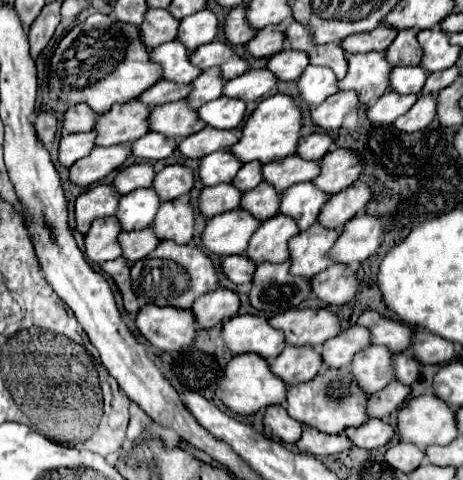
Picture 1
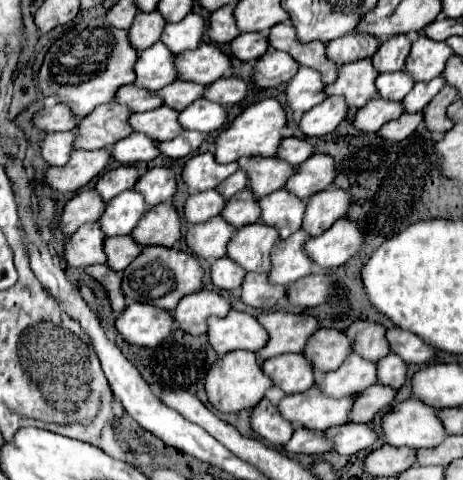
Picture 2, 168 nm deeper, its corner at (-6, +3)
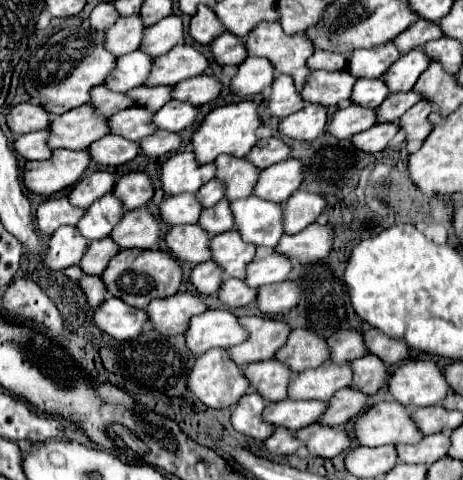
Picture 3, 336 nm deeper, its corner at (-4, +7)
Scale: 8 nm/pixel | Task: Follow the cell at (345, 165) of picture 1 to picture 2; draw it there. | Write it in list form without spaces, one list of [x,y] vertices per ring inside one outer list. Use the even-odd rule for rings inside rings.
[[[314,154],[298,166],[298,172],[288,180],[286,188],[294,192],[298,198],[306,200],[334,184],[336,176],[336,160],[328,154]]]

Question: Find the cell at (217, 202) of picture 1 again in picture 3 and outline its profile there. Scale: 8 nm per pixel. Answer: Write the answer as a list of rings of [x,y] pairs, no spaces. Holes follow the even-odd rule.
[[[178,194],[166,198],[160,206],[160,218],[168,226],[178,226],[178,224],[196,224],[200,216],[200,202],[196,194]]]

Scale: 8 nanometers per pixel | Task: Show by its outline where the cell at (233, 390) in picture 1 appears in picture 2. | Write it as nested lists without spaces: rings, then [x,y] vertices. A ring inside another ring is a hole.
[[[236,350],[222,356],[206,376],[206,392],[212,406],[220,412],[240,412],[254,408],[270,388],[270,378],[262,372],[256,354],[246,350]]]

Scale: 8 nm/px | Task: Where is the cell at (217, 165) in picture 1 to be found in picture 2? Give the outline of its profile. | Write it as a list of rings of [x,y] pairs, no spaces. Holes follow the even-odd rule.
[[[204,152],[204,154],[196,154],[192,156],[186,166],[184,166],[184,182],[188,184],[188,191],[191,194],[216,188],[218,184],[222,184],[222,180],[226,180],[228,176],[232,176],[238,170],[238,164],[218,164],[214,160],[212,152]]]

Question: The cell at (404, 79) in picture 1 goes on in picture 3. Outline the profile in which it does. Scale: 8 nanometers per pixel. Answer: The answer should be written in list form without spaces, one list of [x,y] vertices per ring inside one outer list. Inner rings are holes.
[[[376,78],[376,80],[356,80],[356,84],[352,88],[350,102],[366,106],[366,108],[378,108],[386,96],[388,96],[388,88],[380,78]]]

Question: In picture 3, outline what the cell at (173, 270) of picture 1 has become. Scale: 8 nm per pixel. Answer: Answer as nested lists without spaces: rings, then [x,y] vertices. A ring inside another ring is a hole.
[[[120,250],[108,264],[108,268],[102,272],[104,286],[108,292],[120,300],[124,300],[128,306],[134,308],[146,308],[150,300],[172,296],[180,290],[182,284],[182,270],[176,258],[172,258],[168,252],[160,250]]]

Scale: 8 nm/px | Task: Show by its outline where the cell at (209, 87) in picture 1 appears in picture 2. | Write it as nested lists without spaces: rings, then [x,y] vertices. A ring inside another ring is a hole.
[[[178,80],[162,90],[158,90],[156,94],[164,98],[164,104],[174,108],[174,110],[182,110],[186,106],[190,106],[194,100],[202,98],[208,86],[200,86],[194,82],[186,82],[186,80]]]

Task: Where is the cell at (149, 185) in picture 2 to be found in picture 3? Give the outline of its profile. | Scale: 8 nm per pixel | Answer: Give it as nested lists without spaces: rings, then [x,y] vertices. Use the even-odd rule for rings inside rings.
[[[130,172],[118,178],[118,182],[112,188],[112,194],[120,198],[120,202],[124,204],[124,210],[136,210],[152,198],[154,188],[146,172]]]

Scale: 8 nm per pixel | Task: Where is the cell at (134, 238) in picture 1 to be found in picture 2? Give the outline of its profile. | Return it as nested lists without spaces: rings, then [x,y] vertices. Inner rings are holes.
[[[114,236],[104,240],[104,252],[112,270],[124,270],[142,252],[142,246],[132,236]]]

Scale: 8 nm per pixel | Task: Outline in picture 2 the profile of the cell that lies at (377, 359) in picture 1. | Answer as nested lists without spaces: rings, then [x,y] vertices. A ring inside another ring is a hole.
[[[352,352],[344,360],[344,364],[338,370],[328,372],[318,386],[324,394],[332,398],[344,398],[350,394],[360,394],[376,382],[378,382],[376,362],[362,360],[362,356],[356,356],[356,352]]]

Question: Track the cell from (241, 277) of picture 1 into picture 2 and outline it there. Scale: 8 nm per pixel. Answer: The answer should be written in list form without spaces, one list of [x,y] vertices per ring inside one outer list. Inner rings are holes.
[[[228,256],[218,258],[212,264],[212,282],[216,284],[216,288],[222,290],[238,290],[242,286],[246,272],[242,272],[242,268],[238,268],[238,264],[234,264],[234,260],[230,260]]]

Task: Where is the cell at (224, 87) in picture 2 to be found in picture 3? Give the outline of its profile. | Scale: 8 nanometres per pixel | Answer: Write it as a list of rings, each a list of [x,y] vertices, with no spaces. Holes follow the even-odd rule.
[[[200,74],[200,76],[194,76],[192,80],[182,80],[180,84],[176,84],[172,90],[172,100],[202,106],[214,100],[220,94],[220,90],[222,86],[214,76]]]

